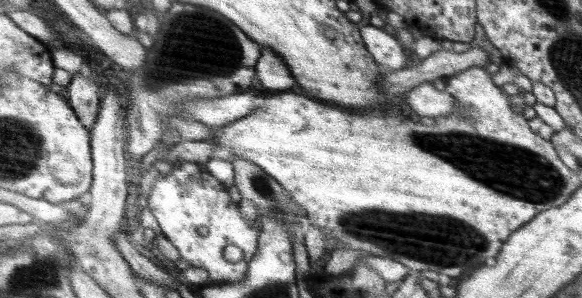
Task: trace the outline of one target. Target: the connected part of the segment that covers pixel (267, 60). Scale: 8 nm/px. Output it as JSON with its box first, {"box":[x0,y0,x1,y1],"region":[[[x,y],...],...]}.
{"box":[257,47,296,89],"region":[[[264,47],[257,63],[257,75],[263,87],[268,89],[288,89],[296,85],[288,64],[280,59],[274,50]]]}

